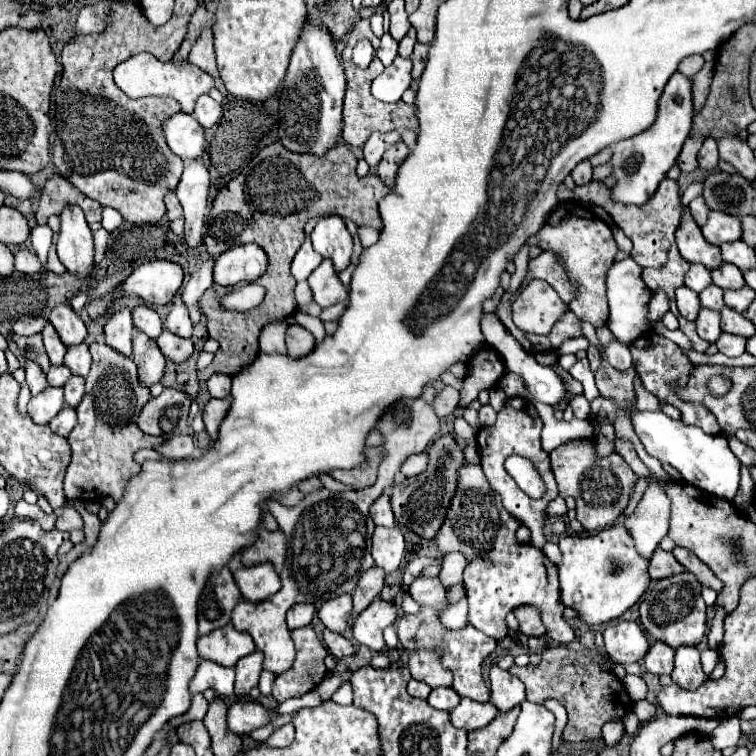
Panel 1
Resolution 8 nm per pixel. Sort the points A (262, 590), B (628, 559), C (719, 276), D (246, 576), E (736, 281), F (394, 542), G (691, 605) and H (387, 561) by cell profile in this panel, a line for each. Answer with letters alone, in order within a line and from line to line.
A D
B
C E
F H
G

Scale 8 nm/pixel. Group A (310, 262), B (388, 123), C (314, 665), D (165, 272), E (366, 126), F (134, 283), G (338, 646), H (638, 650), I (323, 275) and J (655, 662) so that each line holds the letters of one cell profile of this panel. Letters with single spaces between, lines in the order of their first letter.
A
B E
C
D F
G
H
I
J

